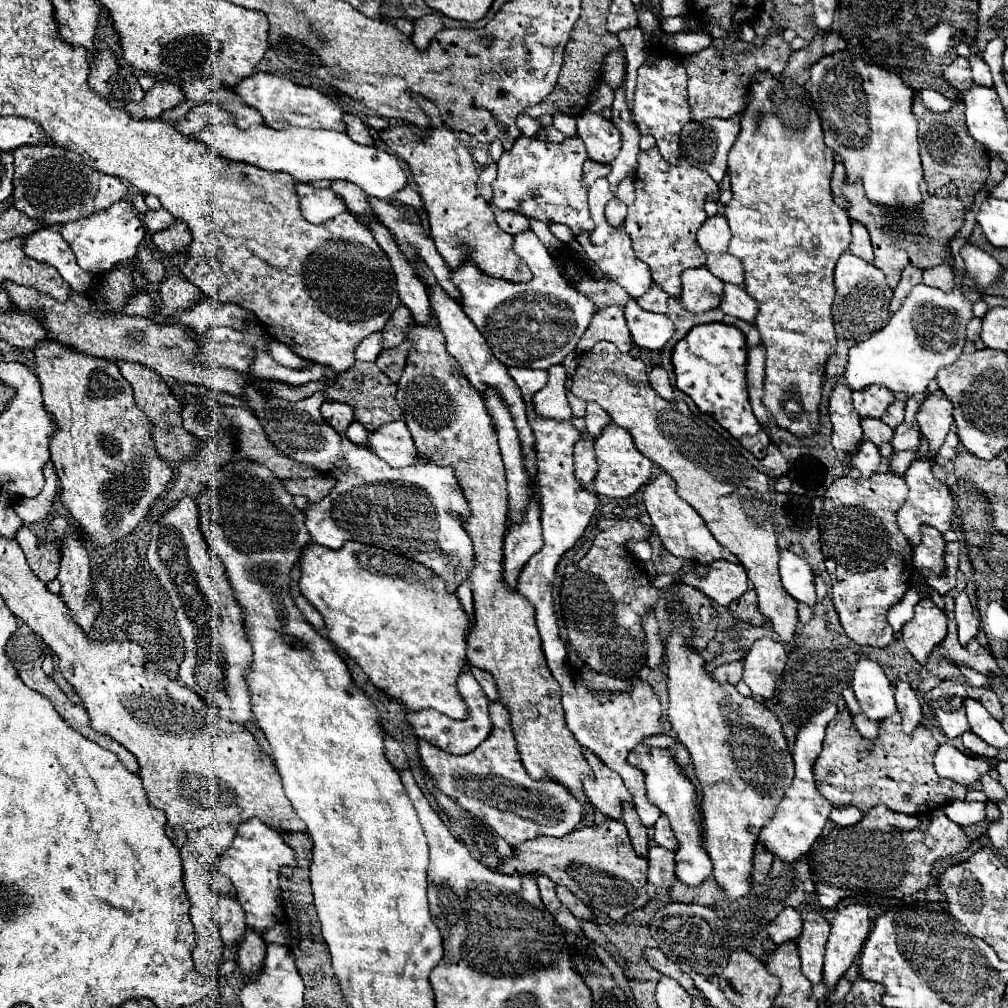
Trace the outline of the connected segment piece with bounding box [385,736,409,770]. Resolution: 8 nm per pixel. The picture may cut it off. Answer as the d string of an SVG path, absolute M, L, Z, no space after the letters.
M391 736L385 738L385 748L387 748L385 754L387 754L389 762L391 762L397 770L405 770L405 768L409 768L409 762L407 762L405 752L401 750L401 746L399 746Z

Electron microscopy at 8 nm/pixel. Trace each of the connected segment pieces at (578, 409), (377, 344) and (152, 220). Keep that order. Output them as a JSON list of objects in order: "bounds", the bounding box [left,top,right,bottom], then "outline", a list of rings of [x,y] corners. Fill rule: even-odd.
[{"bounds":[567,392,587,416],"outline":[[[567,392],[567,400],[569,400],[569,406],[573,410],[573,416],[585,416],[585,406],[587,406],[585,400],[573,396],[571,392]]]},{"bounds":[355,332,381,362],"outline":[[[375,332],[373,336],[367,336],[357,348],[355,348],[355,358],[363,362],[375,362],[381,352],[381,332]]]},{"bounds":[143,210,173,232],"outline":[[[149,210],[147,214],[143,214],[143,222],[151,232],[157,232],[161,228],[169,228],[169,224],[173,224],[173,216],[169,212],[161,210]]]}]

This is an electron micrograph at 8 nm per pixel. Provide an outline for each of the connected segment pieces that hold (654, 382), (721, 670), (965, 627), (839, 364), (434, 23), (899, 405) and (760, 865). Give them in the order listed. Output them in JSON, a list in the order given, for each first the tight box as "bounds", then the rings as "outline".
[{"bounds":[649,366,673,400],"outline":[[[653,366],[649,372],[649,382],[653,386],[653,390],[657,390],[659,396],[663,396],[665,400],[673,400],[673,388],[669,382],[669,374],[665,372],[663,366]]]},{"bounds":[713,660,743,684],"outline":[[[735,660],[735,662],[729,662],[729,664],[721,664],[713,670],[713,676],[719,680],[719,682],[731,682],[731,684],[737,684],[741,680],[741,672],[743,672],[743,662],[741,660]]]},{"bounds":[955,592,979,646],"outline":[[[959,592],[959,596],[955,598],[955,616],[959,624],[959,642],[967,646],[969,640],[973,640],[979,634],[979,622],[965,592]]]},{"bounds":[825,338,855,384],"outline":[[[839,338],[837,340],[837,350],[831,354],[831,358],[827,360],[827,368],[825,368],[825,376],[835,384],[843,372],[845,372],[845,364],[847,364],[847,350],[853,346],[855,342]]]},{"bounds":[411,14,443,50],"outline":[[[429,14],[429,16],[423,16],[421,20],[415,22],[415,32],[411,36],[413,44],[419,48],[419,50],[425,50],[433,38],[433,34],[437,34],[439,30],[443,30],[443,22],[439,18],[439,14]]]},{"bounds":[881,400,903,428],"outline":[[[893,400],[891,404],[889,404],[889,408],[887,408],[887,412],[881,416],[881,420],[887,424],[887,426],[891,426],[891,428],[897,428],[899,424],[901,424],[901,420],[903,420],[903,402],[901,400]]]},{"bounds":[751,852,773,882],"outline":[[[757,852],[755,858],[753,858],[753,874],[751,874],[751,878],[755,882],[763,882],[767,878],[771,862],[773,862],[773,856],[769,856],[769,852]]]}]

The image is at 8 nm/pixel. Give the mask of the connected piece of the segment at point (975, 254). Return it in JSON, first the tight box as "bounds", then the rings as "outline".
{"bounds":[961,244,1001,290],"outline":[[[967,244],[961,250],[961,258],[965,260],[965,272],[975,282],[975,288],[983,290],[999,280],[1001,266],[997,266],[997,260],[993,260],[987,252],[979,250],[973,244]]]}

